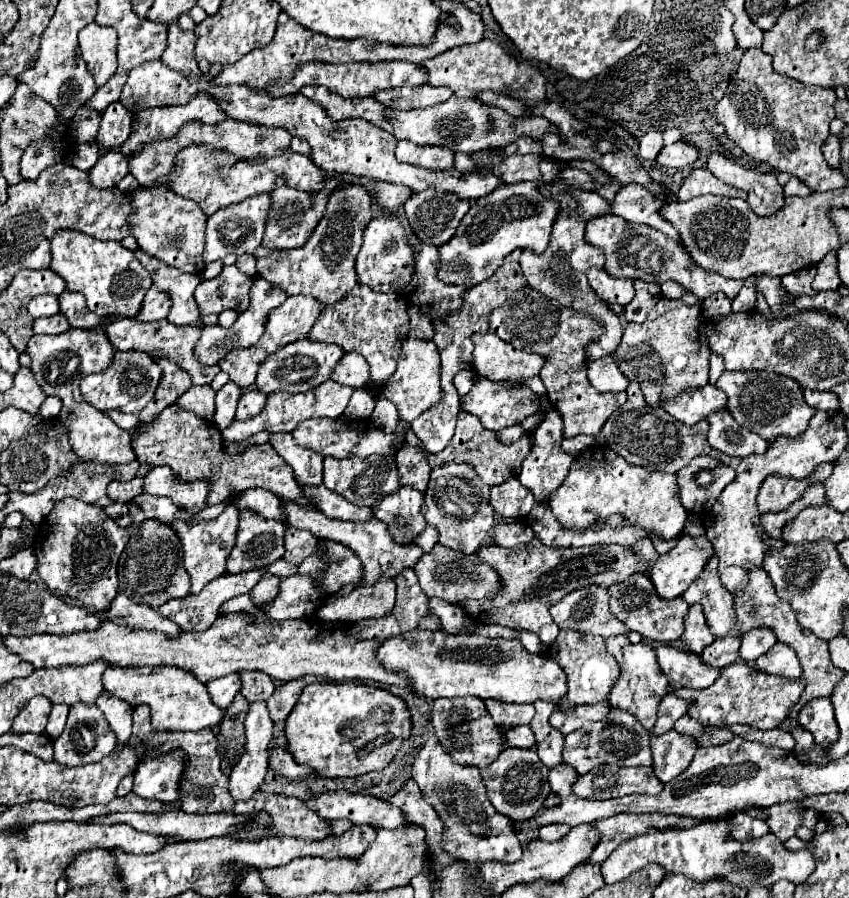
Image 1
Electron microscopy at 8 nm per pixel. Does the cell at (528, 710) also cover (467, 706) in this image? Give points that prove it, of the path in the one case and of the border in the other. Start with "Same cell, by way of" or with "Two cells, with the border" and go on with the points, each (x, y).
Two cells, with the border (485, 702), (486, 711), (494, 720), (494, 723), (498, 728), (499, 734), (502, 736), (503, 749)

